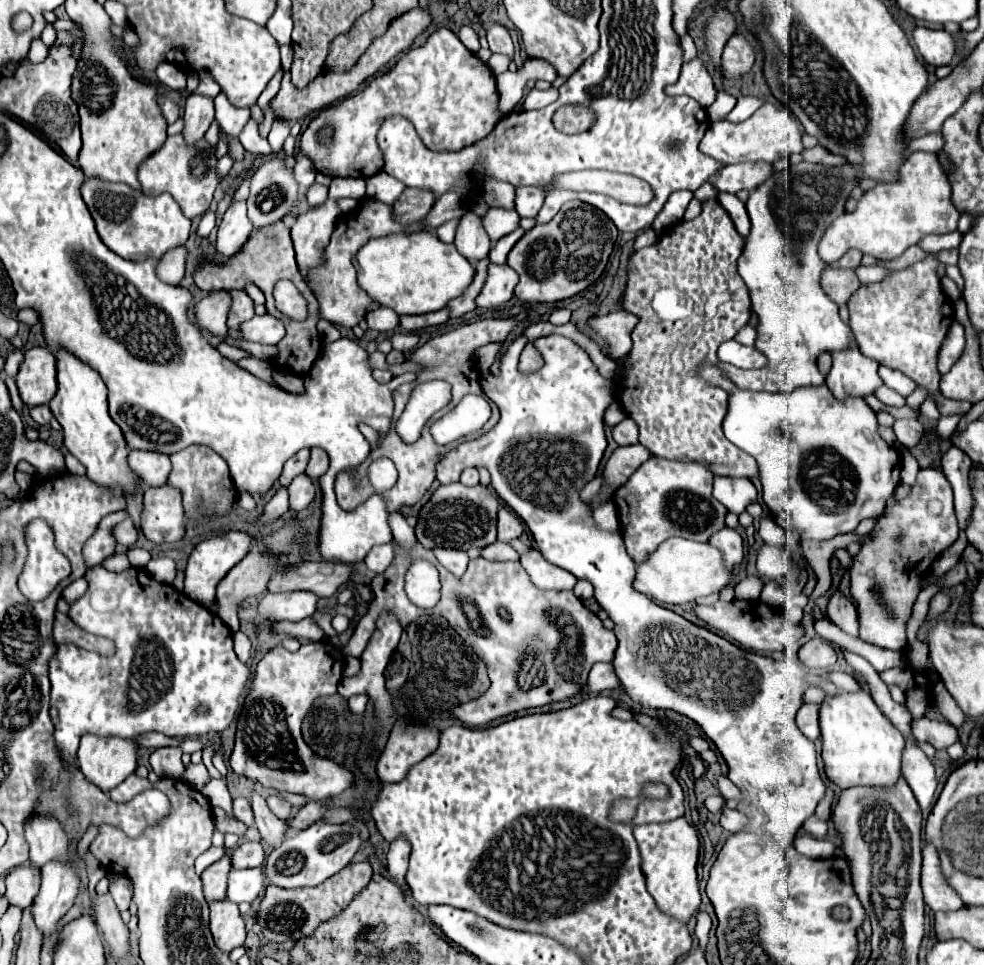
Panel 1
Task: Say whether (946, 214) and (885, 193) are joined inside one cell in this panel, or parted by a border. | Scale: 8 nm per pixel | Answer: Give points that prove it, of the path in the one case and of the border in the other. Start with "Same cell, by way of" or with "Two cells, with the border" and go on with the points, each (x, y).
Same cell, by way of (884, 197)

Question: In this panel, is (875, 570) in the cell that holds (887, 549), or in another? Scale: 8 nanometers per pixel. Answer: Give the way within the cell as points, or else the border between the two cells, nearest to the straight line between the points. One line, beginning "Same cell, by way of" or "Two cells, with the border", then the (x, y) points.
Same cell, by way of (885, 561)

